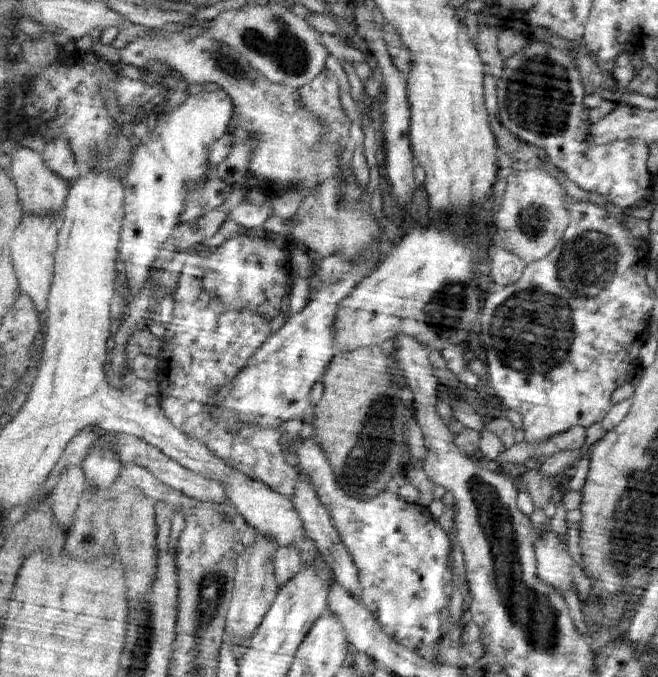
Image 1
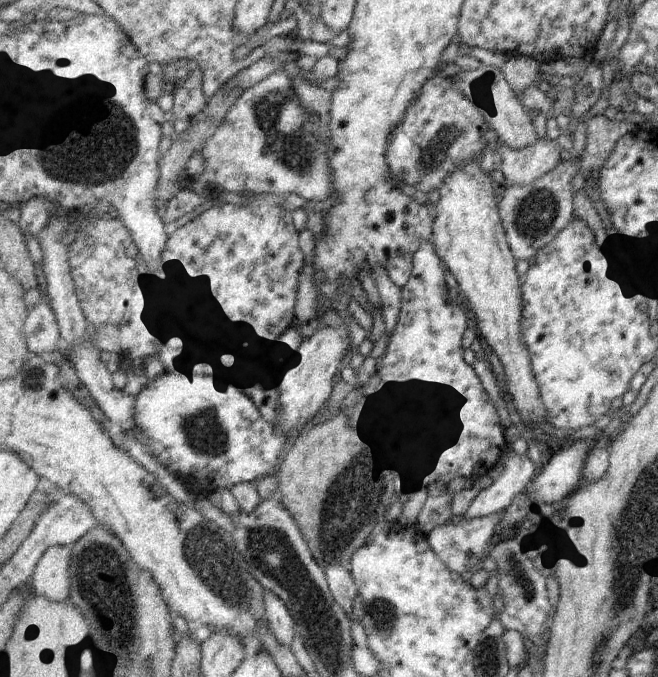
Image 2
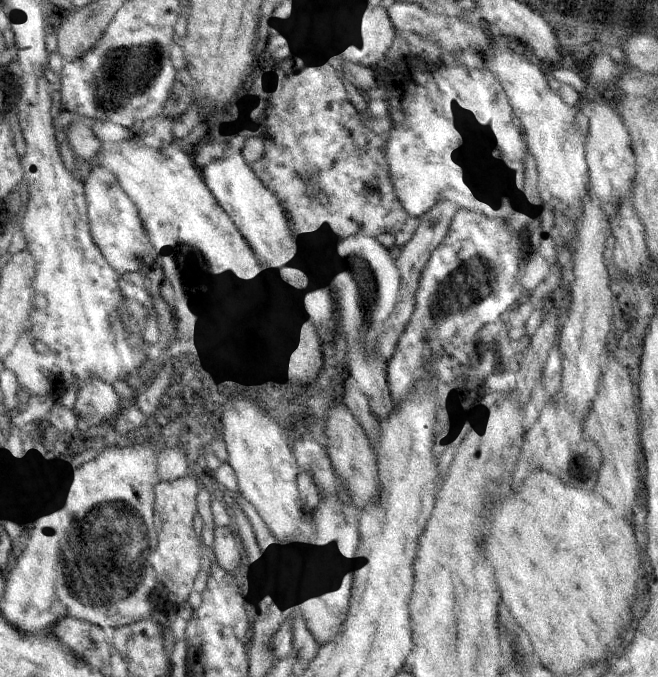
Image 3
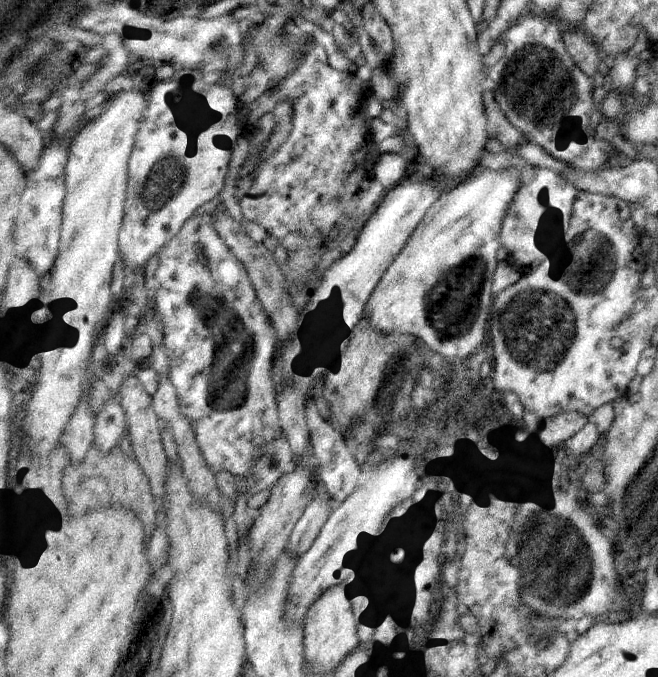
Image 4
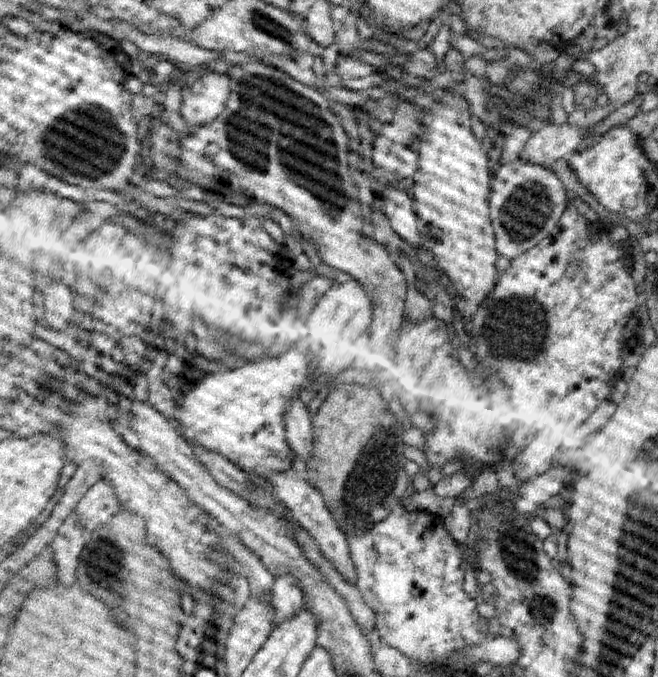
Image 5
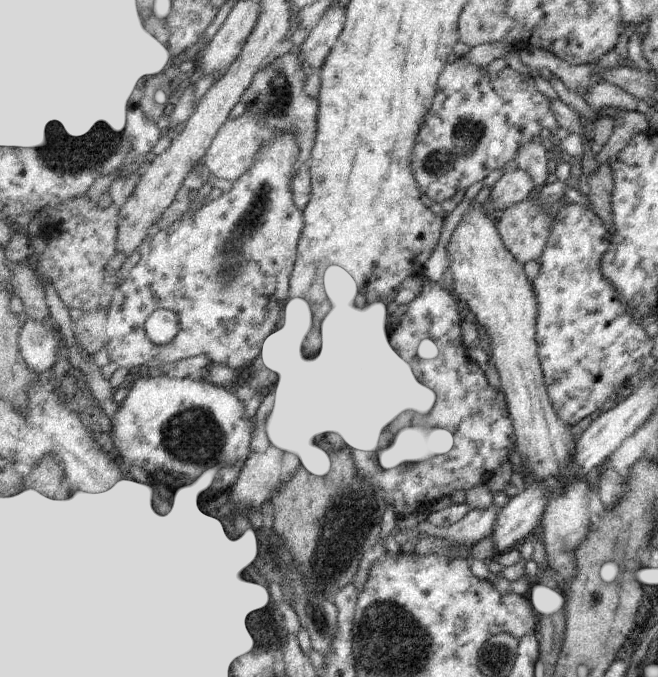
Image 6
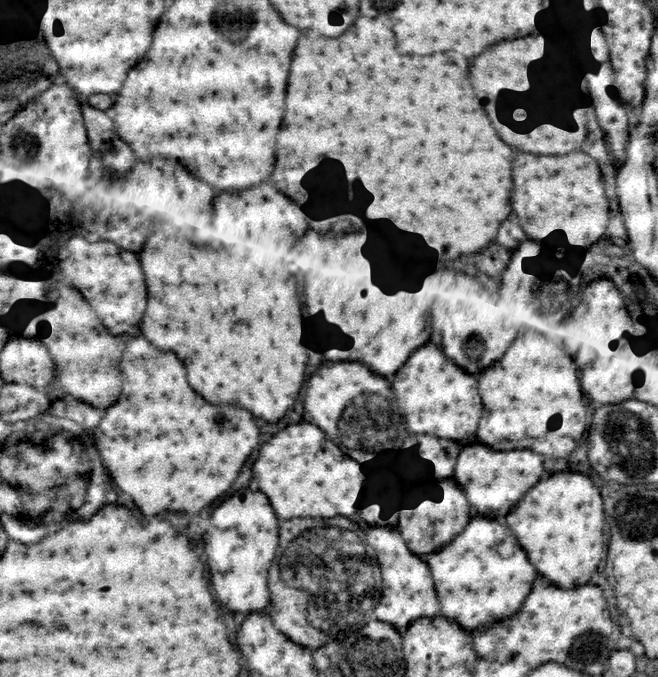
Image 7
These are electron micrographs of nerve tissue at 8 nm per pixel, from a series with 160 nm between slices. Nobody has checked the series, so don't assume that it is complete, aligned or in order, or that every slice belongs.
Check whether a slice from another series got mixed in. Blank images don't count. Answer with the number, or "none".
7

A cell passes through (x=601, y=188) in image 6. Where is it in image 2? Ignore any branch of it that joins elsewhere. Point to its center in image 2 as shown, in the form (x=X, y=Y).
(x=603, y=135)

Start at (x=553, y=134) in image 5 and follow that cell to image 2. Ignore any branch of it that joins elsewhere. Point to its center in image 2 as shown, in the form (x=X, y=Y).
(x=524, y=167)

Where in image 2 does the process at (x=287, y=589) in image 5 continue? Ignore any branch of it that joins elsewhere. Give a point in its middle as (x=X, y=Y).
(x=283, y=624)

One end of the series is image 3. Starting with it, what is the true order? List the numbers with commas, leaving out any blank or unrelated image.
3, 4, 1, 5, 2, 6

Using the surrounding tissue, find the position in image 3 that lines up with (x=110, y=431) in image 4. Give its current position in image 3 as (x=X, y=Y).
(x=547, y=431)

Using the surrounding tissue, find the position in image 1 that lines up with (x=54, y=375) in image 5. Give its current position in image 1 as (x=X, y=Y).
(x=43, y=371)

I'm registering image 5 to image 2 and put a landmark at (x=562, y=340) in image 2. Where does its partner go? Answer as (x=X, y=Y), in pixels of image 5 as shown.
(x=551, y=336)

